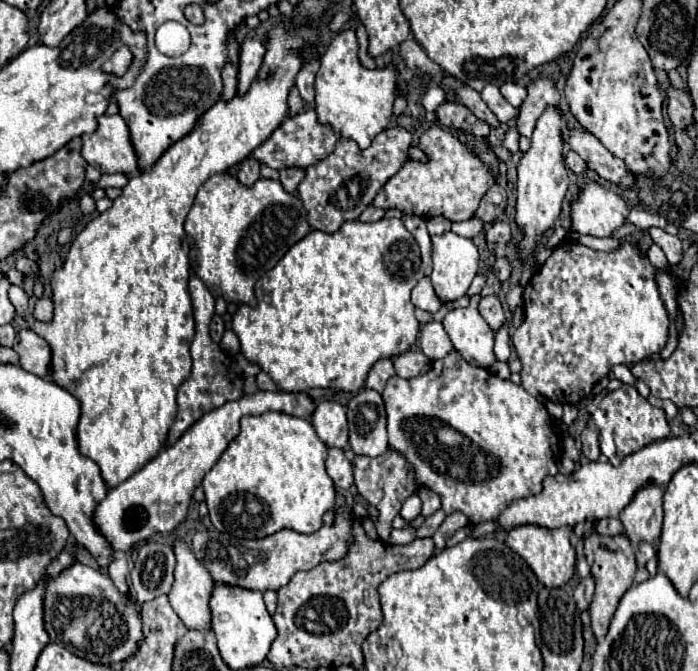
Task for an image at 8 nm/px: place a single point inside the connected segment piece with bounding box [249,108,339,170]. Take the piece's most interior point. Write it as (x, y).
(300, 139)

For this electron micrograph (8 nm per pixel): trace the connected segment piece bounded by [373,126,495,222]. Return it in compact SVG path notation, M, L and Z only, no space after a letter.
M431 126L419 138L419 148L427 154L427 162L407 162L401 170L389 178L389 182L377 192L373 206L377 208L397 208L407 214L421 218L445 216L451 222L469 220L485 192L495 184L491 168L451 130L441 126Z

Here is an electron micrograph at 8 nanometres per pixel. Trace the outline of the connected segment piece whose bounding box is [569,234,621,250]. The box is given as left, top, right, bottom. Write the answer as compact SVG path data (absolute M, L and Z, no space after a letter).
M569 234L569 238L575 242L583 242L585 246L591 246L593 250L613 250L621 242L613 238L591 238L591 236L579 236L579 234Z

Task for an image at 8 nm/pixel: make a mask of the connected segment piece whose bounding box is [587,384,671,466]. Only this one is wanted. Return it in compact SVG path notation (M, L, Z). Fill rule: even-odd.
M627 384L603 398L603 410L601 407L596 408L587 420L587 426L597 432L601 453L607 456L613 466L619 466L625 456L641 450L649 442L671 436L665 412L661 408L653 408L637 394L637 390L633 390L633 386Z

